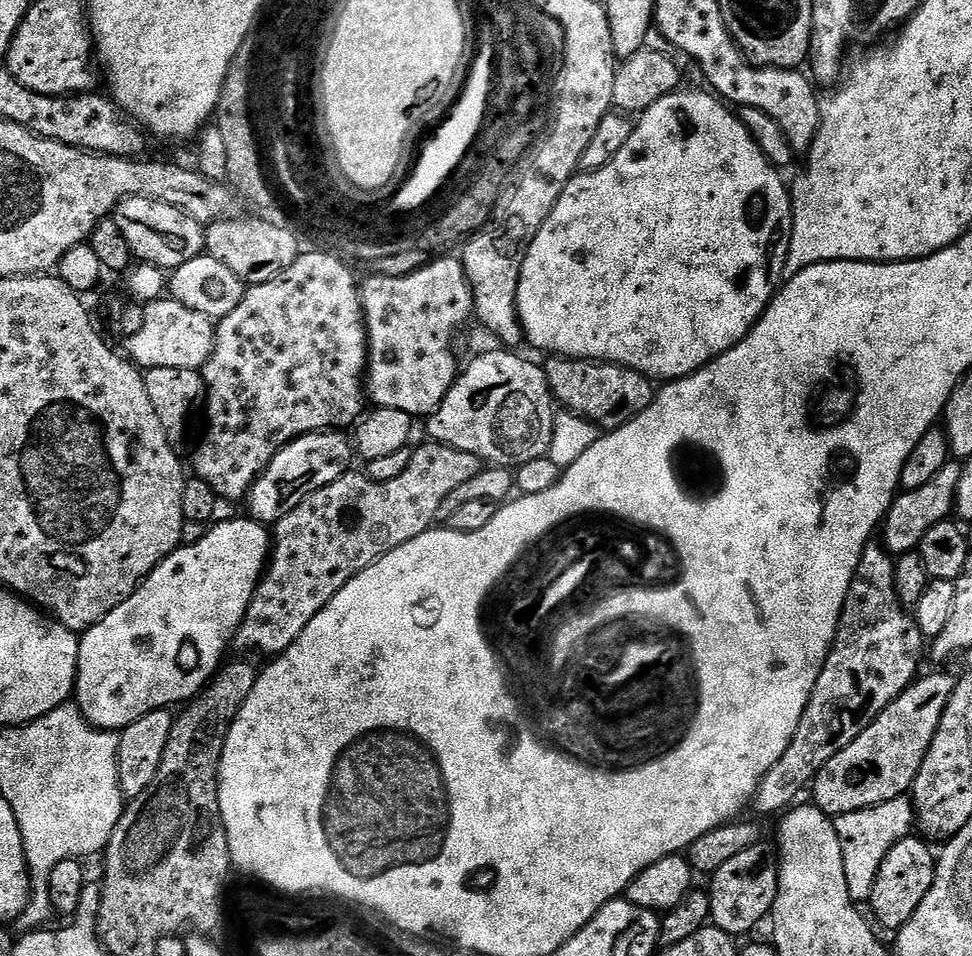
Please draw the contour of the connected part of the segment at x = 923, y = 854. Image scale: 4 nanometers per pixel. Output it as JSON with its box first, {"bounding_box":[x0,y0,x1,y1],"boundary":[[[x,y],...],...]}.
{"bounding_box":[870,834,937,930],"boundary":[[[909,834],[892,847],[890,854],[882,862],[878,870],[878,878],[874,882],[870,907],[876,915],[875,923],[884,928],[899,930],[922,906],[922,898],[930,890],[930,886],[936,881],[937,857],[927,848],[929,845],[923,839],[915,840],[915,835]]]}

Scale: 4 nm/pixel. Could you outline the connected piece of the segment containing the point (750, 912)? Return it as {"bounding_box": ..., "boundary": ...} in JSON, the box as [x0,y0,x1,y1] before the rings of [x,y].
{"bounding_box":[708,842,780,938],"boundary":[[[761,842],[750,846],[750,850],[742,850],[742,854],[730,858],[730,862],[726,862],[726,866],[722,866],[722,870],[711,873],[712,888],[710,887],[708,892],[712,911],[711,923],[723,932],[729,932],[733,938],[740,938],[743,932],[750,931],[763,916],[765,919],[771,913],[776,901],[776,891],[780,889],[780,865],[777,853],[773,849],[771,852],[766,844]]]}

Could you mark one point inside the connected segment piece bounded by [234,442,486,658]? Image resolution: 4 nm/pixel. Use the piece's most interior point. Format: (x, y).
(331, 536)

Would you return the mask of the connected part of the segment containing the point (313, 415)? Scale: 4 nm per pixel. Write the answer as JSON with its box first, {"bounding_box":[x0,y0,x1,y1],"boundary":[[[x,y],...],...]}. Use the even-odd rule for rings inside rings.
{"bounding_box":[192,251,368,501],"boundary":[[[305,251],[285,272],[278,274],[270,282],[245,287],[242,302],[238,302],[238,306],[234,306],[234,310],[230,310],[230,314],[226,314],[226,318],[222,318],[216,324],[214,350],[202,369],[206,393],[202,412],[204,408],[208,425],[204,428],[204,437],[201,438],[200,445],[192,452],[192,468],[199,479],[210,482],[210,486],[221,501],[243,501],[252,488],[252,483],[264,472],[264,467],[272,461],[274,454],[294,438],[304,436],[308,432],[351,429],[366,411],[368,330],[364,323],[364,307],[360,301],[360,284],[352,277],[351,270],[343,264],[345,261],[339,255],[329,252]]]}

